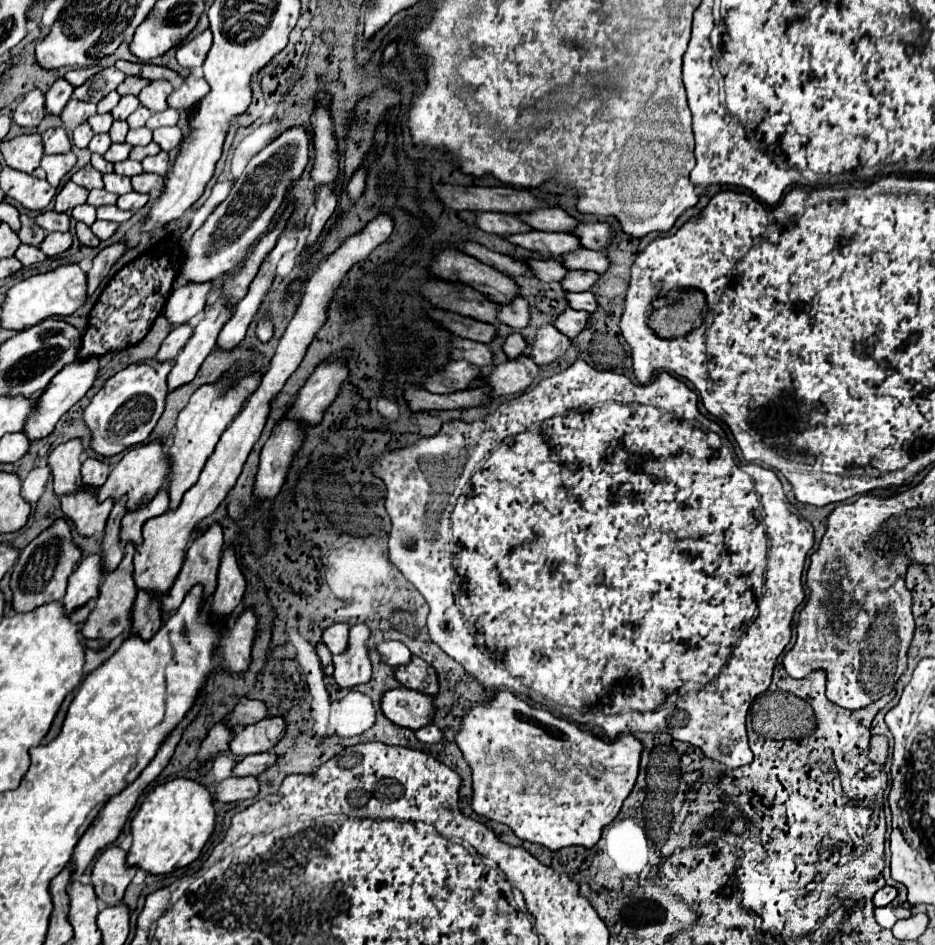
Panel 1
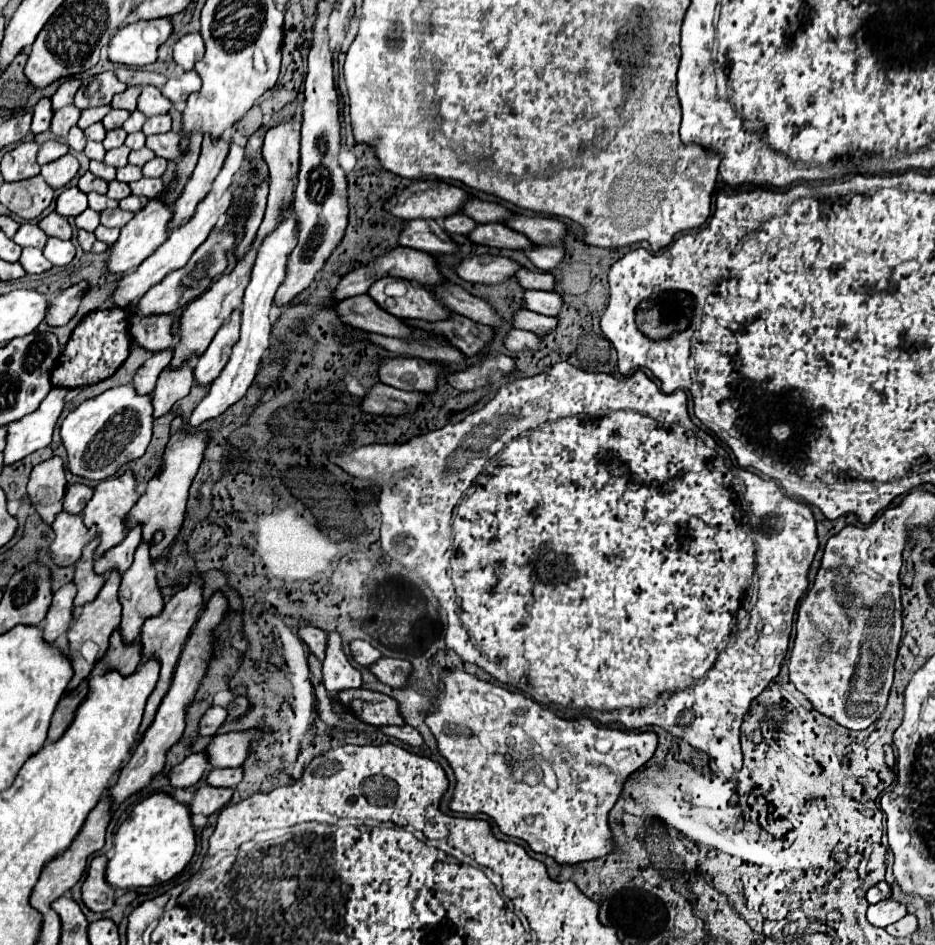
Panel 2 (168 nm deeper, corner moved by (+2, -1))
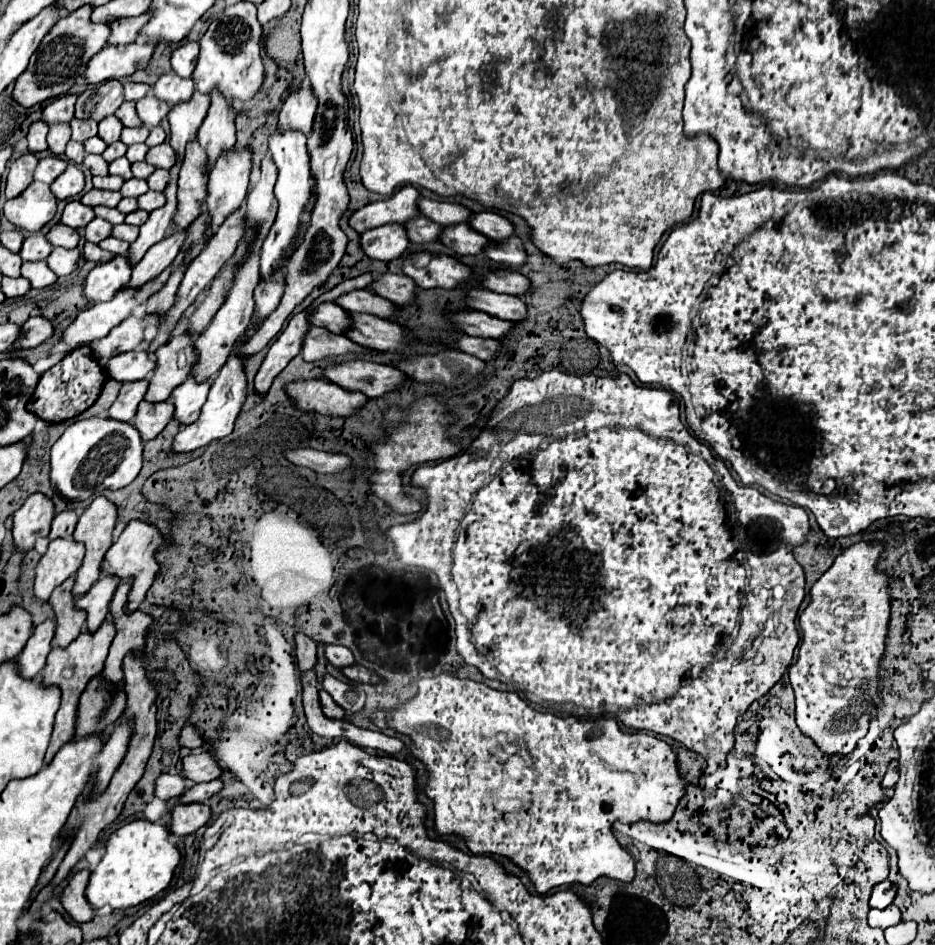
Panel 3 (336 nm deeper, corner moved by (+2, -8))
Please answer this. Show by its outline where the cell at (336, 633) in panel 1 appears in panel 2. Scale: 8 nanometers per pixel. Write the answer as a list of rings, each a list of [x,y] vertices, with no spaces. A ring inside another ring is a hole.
[[[307,625],[307,627],[301,627],[299,629],[299,637],[309,645],[309,649],[311,649],[311,653],[315,653],[321,661],[323,661],[323,657],[325,657],[325,647],[327,647],[327,631],[323,631],[323,629],[319,629],[319,627],[311,627],[311,625]]]

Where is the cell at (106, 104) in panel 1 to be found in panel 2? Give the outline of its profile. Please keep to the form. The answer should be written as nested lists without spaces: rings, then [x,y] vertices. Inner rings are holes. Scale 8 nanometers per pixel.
[[[107,105],[107,107],[95,107],[95,109],[85,109],[85,111],[81,113],[81,119],[79,119],[77,127],[85,129],[85,127],[101,121],[101,119],[105,117],[105,113],[109,113],[109,111],[111,111],[111,105]]]

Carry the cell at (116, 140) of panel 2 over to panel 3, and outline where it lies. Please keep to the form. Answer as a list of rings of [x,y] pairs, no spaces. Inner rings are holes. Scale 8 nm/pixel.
[[[115,142],[115,144],[109,144],[107,150],[105,150],[101,156],[103,156],[107,162],[113,162],[113,160],[125,156],[125,152],[127,152],[127,146],[123,146],[121,142]]]

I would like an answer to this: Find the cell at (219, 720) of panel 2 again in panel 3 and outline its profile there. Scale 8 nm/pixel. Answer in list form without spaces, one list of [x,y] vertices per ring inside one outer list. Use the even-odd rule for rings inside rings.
[[[185,724],[183,730],[181,730],[181,734],[179,734],[179,744],[185,746],[185,748],[195,750],[195,748],[201,748],[205,742],[203,742],[203,738],[197,734],[197,728],[195,728],[195,726]]]

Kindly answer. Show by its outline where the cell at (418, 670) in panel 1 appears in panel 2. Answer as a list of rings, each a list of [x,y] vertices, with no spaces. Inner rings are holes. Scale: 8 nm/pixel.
[[[383,657],[375,665],[371,665],[369,669],[377,675],[379,681],[383,681],[389,687],[407,685],[407,681],[413,673],[413,665],[407,659],[391,659],[391,657]]]

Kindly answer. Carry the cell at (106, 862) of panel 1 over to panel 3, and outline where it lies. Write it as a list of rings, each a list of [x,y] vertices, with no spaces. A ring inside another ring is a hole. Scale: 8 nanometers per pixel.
[[[89,870],[75,872],[67,882],[67,886],[61,890],[61,904],[75,922],[89,922],[95,914],[95,910],[87,904],[85,898],[85,886],[89,882],[89,874],[91,874]]]

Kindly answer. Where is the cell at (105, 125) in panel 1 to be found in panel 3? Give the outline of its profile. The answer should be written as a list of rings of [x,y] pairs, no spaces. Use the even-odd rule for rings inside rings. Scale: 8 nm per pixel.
[[[93,136],[93,138],[85,140],[83,144],[85,144],[85,152],[87,154],[101,154],[107,148],[107,144],[103,144],[103,140],[99,136]]]

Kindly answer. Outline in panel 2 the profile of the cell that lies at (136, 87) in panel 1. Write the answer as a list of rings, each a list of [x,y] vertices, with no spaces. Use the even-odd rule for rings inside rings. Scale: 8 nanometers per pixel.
[[[127,87],[123,93],[119,93],[119,95],[115,95],[115,97],[113,97],[111,107],[115,107],[115,109],[127,109],[127,111],[135,111],[139,93],[141,93],[141,87]]]

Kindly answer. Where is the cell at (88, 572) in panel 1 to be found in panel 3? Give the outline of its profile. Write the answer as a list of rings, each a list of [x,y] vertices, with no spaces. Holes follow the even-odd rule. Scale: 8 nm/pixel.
[[[47,620],[43,624],[39,624],[31,638],[27,640],[23,654],[19,654],[15,658],[17,664],[17,672],[19,676],[23,676],[25,680],[33,680],[43,668],[45,668],[45,660],[47,654],[51,652],[51,640],[53,640],[53,632],[55,632],[55,622]]]

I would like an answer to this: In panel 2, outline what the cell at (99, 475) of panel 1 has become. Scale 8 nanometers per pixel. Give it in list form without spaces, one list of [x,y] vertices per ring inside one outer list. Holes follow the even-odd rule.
[[[73,483],[67,487],[63,509],[69,513],[81,513],[91,497],[93,497],[93,487],[85,483]]]

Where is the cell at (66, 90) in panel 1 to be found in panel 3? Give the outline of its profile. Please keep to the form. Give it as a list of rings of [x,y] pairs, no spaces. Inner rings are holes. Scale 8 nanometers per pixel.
[[[33,122],[27,134],[27,142],[29,142],[29,152],[41,152],[47,150],[47,130],[49,126],[45,122]]]

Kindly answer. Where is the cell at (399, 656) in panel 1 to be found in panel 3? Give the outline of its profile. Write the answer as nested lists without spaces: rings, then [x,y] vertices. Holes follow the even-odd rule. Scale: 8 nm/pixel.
[[[333,644],[333,646],[325,646],[325,658],[329,664],[337,666],[337,668],[345,668],[355,664],[355,658],[351,654],[349,648],[341,646],[341,644]]]

